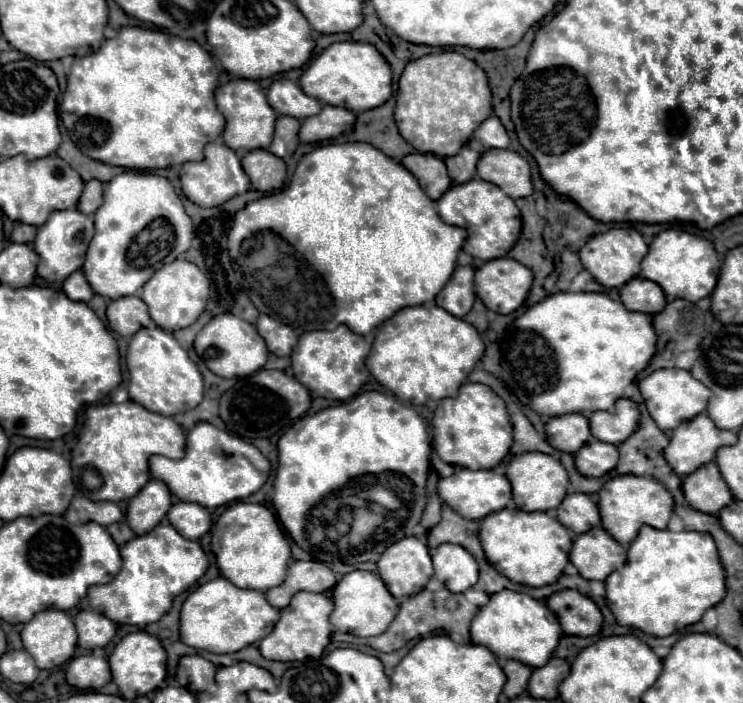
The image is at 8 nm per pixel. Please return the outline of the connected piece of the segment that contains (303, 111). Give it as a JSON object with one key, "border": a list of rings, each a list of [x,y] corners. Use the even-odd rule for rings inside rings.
{"border":[[[287,78],[275,80],[271,84],[267,92],[267,100],[275,112],[283,116],[293,116],[299,120],[321,112],[321,104],[317,102],[317,98],[307,96],[297,82],[291,82]]]}

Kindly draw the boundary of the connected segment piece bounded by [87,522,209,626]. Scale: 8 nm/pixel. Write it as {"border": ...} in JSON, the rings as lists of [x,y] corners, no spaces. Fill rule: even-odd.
{"border":[[[161,522],[149,534],[129,540],[125,546],[121,546],[121,558],[123,568],[111,582],[89,586],[89,604],[115,624],[135,626],[159,622],[171,610],[173,598],[197,584],[209,566],[201,544],[181,538],[181,534],[177,534],[169,522]]]}

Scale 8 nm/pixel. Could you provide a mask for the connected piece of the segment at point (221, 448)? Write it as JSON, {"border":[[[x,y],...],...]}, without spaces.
{"border":[[[199,422],[187,434],[187,452],[181,460],[165,456],[149,458],[151,476],[163,480],[171,494],[185,502],[197,502],[205,508],[217,508],[233,500],[245,500],[255,494],[269,478],[269,460],[253,446],[231,436],[209,422]]]}

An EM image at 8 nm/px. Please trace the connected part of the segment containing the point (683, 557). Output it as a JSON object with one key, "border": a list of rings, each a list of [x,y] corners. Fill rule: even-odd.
{"border":[[[643,526],[639,536],[627,550],[627,562],[621,570],[615,570],[605,580],[607,606],[615,614],[621,626],[637,628],[651,636],[669,636],[673,630],[681,630],[701,620],[707,608],[719,604],[725,598],[725,570],[721,566],[717,546],[705,532],[671,532]]]}

